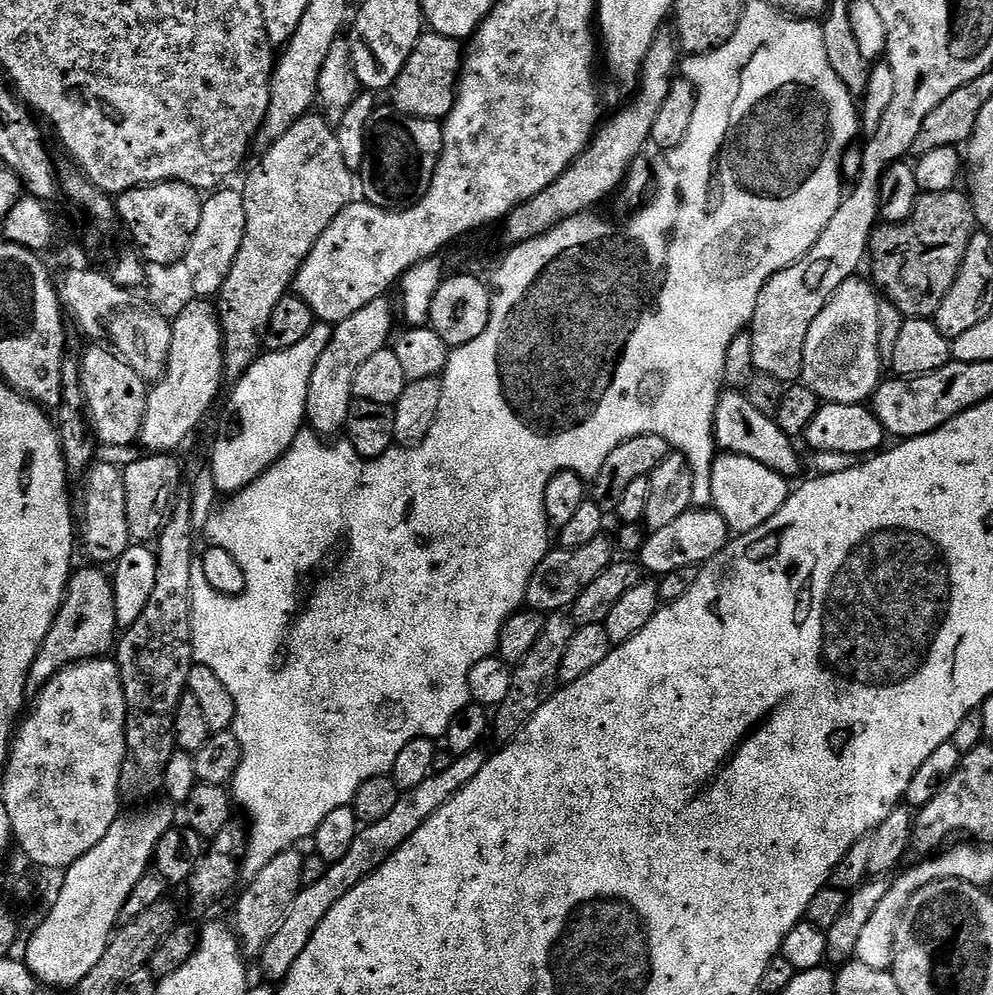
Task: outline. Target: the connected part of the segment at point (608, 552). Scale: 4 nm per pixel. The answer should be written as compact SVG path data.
M604 534L594 538L594 542L586 542L586 546L557 547L555 550L549 551L534 570L534 574L530 578L530 586L526 586L524 604L529 609L545 614L571 609L578 594L582 594L582 590L586 590L586 586L590 586L590 582L594 582L594 578L598 578L598 574L602 574L602 570L606 570L613 564L612 552L614 553L613 541L609 537L607 540L607 535Z

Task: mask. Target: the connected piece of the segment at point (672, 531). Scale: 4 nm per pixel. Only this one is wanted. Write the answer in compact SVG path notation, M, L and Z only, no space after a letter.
M693 506L686 514L681 514L676 521L662 526L662 530L649 531L645 535L644 545L640 547L638 553L638 563L645 573L659 578L670 574L670 570L704 565L728 545L729 539L730 529L722 514L718 514L711 506L706 508Z

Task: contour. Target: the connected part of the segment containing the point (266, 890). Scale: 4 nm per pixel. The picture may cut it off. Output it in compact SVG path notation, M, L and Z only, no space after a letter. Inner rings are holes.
M290 847L282 854L270 858L262 870L258 870L256 877L247 881L243 886L244 893L236 900L236 909L232 912L231 927L240 941L240 950L245 957L259 957L261 950L270 942L270 938L278 930L278 926L286 918L294 898L298 895L304 884L302 878L302 862L305 853Z

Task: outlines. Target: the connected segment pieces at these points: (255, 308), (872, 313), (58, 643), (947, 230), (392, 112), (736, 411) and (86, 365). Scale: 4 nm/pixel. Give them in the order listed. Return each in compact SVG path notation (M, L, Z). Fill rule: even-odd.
M312 115L301 116L293 122L290 130L286 130L286 134L282 134L282 138L278 138L278 142L263 149L261 156L264 157L244 180L242 195L246 206L246 234L242 238L238 258L234 258L234 266L230 266L230 274L226 274L226 282L218 293L220 331L224 334L224 380L228 382L239 380L261 355L264 332L268 329L270 314L274 314L274 306L278 306L283 296L289 295L295 276L316 244L317 237L354 200L354 172L342 158L336 129L323 115Z
M860 279L838 286L806 334L803 383L830 404L864 404L882 379L878 350L878 306L882 300L867 279Z
M100 566L77 567L68 577L68 588L64 601L50 626L50 634L42 642L34 658L34 666L28 675L28 692L35 694L50 682L50 678L82 660L98 660L107 657L116 647L118 625L116 622L116 599L112 582L107 572Z
M960 190L918 195L912 212L904 221L899 224L884 222L872 231L867 255L870 264L872 260L871 283L882 293L883 299L898 306L898 310L906 318L935 317L942 298L946 298L950 286L954 286L954 278L962 266L962 254L966 254L966 246L977 228L972 201L965 193L963 196Z
M381 107L370 118L364 135L364 153L358 169L358 192L365 201L376 208L403 210L421 195L422 189L432 179L444 141L443 127L434 120L419 120L396 111L395 107Z
M721 391L712 430L716 433L717 445L724 452L754 458L754 462L762 462L762 466L774 470L785 478L793 478L792 476L800 472L800 456L792 445L795 444L793 437L782 434L773 417L762 414L762 410L758 410L755 406L750 406L743 391Z
M92 346L80 360L80 381L84 387L84 403L90 417L90 427L99 443L124 448L136 444L140 438L142 418L146 414L149 385L141 376L134 374L126 362L103 347Z

